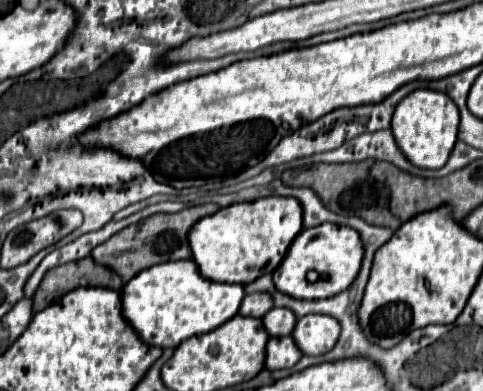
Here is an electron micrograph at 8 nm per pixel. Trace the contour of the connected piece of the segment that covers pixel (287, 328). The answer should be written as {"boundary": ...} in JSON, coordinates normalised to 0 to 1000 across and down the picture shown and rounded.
{"boundary":[[[565,788],[565,798],[545,813],[545,829],[557,859],[602,859],[615,829],[615,808],[598,788]]]}

